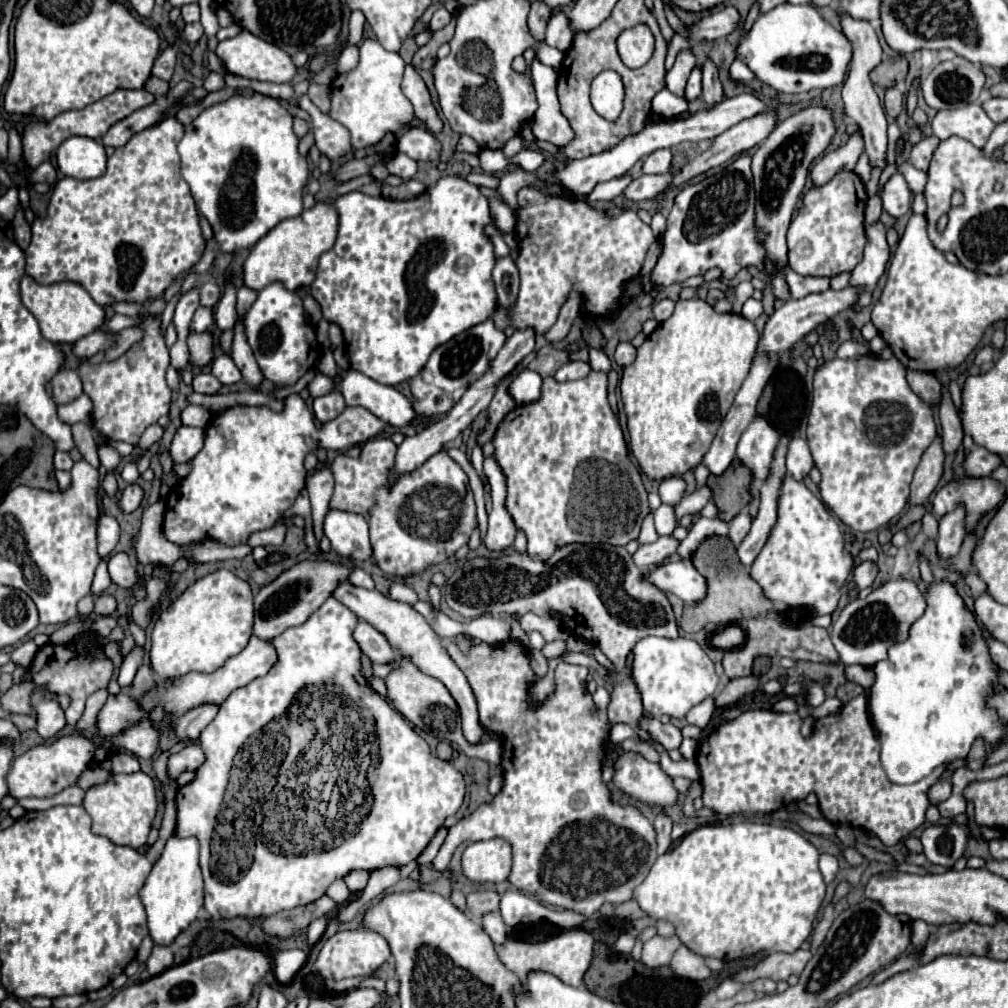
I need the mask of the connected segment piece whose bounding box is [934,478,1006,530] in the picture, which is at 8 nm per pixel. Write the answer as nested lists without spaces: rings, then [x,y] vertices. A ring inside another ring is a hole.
[[[968,478],[964,482],[950,482],[934,498],[934,514],[944,516],[954,510],[958,502],[966,508],[966,528],[970,530],[982,514],[998,508],[1004,498],[1004,484],[992,478]]]

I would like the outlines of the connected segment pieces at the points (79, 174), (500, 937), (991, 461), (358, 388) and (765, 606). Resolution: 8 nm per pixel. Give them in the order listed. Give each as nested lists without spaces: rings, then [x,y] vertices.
[[[70,136],[56,150],[58,170],[76,180],[92,180],[106,170],[106,152],[98,140]]]
[[[490,912],[482,918],[482,928],[488,932],[488,936],[492,938],[494,944],[504,944],[504,940],[508,940],[508,932],[506,932],[506,924],[500,916],[500,912]]]
[[[976,446],[972,452],[966,454],[962,468],[968,476],[988,476],[996,466],[1000,466],[1000,456],[988,452],[982,446]]]
[[[348,370],[342,376],[338,390],[346,400],[346,406],[362,406],[394,428],[406,428],[418,416],[408,396],[354,370]]]
[[[710,536],[700,542],[698,550],[692,556],[696,570],[708,580],[708,596],[696,606],[686,606],[680,628],[684,632],[698,632],[704,626],[730,626],[742,624],[752,616],[768,616],[774,610],[774,602],[760,592],[760,584],[748,576],[748,570],[736,560],[736,548],[728,536]]]

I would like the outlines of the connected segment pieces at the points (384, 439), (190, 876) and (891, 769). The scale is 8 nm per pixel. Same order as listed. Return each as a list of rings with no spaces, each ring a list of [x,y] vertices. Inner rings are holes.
[[[376,436],[362,446],[358,458],[338,454],[330,464],[336,478],[330,510],[340,508],[368,516],[374,550],[372,562],[390,576],[406,576],[422,572],[428,564],[438,564],[454,556],[454,552],[468,542],[470,532],[476,526],[474,496],[460,464],[440,450],[416,470],[390,480],[396,460],[396,444],[388,436]]]
[[[170,836],[162,858],[154,864],[150,876],[140,888],[140,900],[148,914],[148,932],[154,944],[170,946],[180,932],[184,932],[198,916],[204,904],[204,886],[198,866],[198,840]]]
[[[932,582],[926,592],[926,602],[926,614],[910,628],[910,638],[894,644],[888,650],[888,660],[882,660],[872,668],[876,682],[870,688],[870,716],[882,744],[882,766],[894,784],[918,782],[936,766],[966,756],[978,736],[992,746],[1004,736],[1004,726],[1000,724],[996,710],[988,710],[984,704],[988,686],[996,686],[998,678],[982,628],[972,612],[966,610],[958,590],[950,582]]]

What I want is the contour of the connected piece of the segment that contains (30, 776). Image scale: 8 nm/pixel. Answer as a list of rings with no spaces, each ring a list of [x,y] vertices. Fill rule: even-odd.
[[[82,734],[56,738],[48,746],[34,746],[28,752],[24,752],[22,756],[14,758],[14,764],[8,772],[8,790],[14,798],[54,796],[60,790],[76,784],[80,772],[84,768],[88,768],[88,764],[92,764],[94,750],[96,750],[96,746]]]

